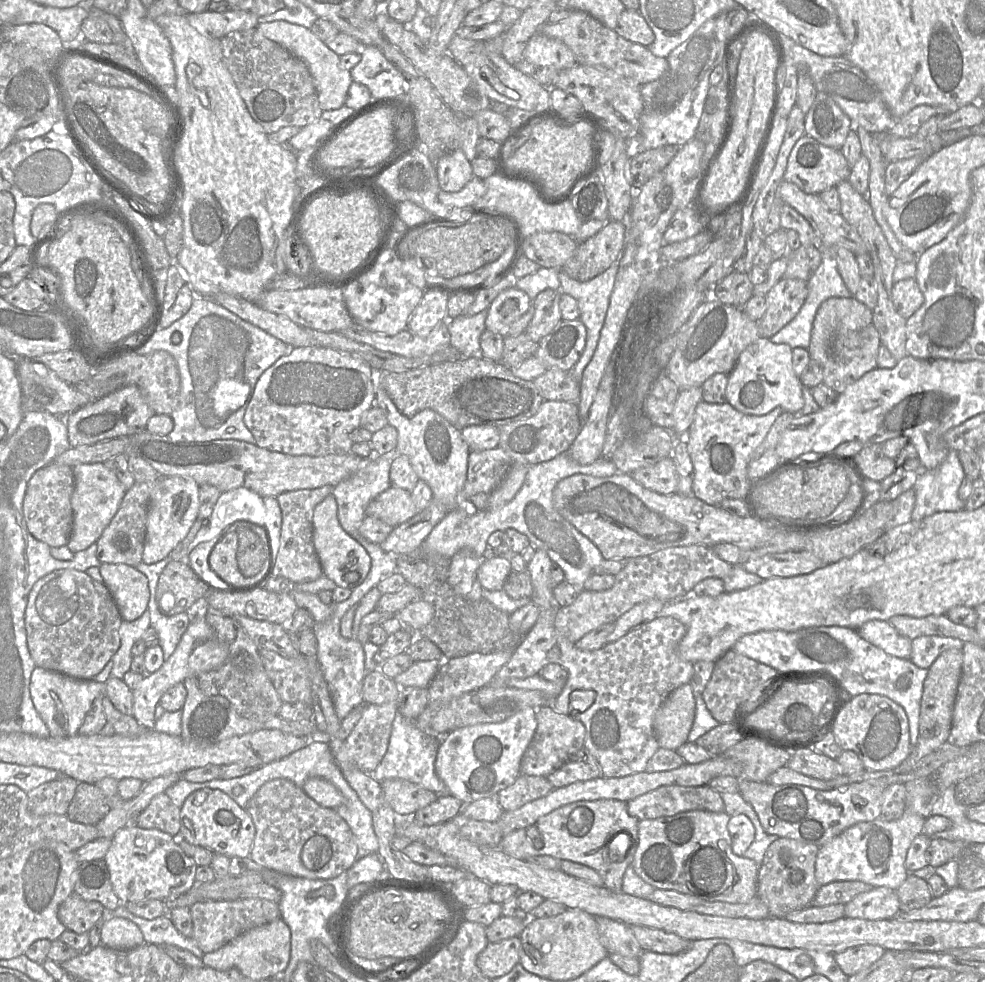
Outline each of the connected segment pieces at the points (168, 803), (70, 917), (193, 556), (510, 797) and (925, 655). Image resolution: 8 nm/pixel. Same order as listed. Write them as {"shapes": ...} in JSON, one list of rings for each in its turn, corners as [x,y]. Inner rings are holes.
{"shapes":[[[[165,793],[157,794],[135,817],[133,824],[143,829],[158,829],[179,838],[180,808]]],[[[72,893],[60,904],[57,916],[67,930],[82,934],[88,932],[106,912],[100,902],[87,901]]],[[[222,530],[222,532],[214,537],[213,539],[200,543],[196,547],[194,547],[191,552],[188,554],[187,562],[190,565],[190,567],[193,569],[193,571],[204,581],[207,583],[207,586],[220,589],[226,591],[228,589],[227,584],[225,581],[220,579],[217,574],[211,569],[209,565],[209,555],[211,551],[213,550],[214,546],[221,540],[221,534],[226,530]]],[[[520,774],[512,785],[499,791],[497,796],[502,811],[509,812],[546,796],[552,790],[547,777]]],[[[921,636],[912,640],[910,661],[916,666],[929,669],[940,654],[949,649],[963,649],[960,639],[940,636]]]]}

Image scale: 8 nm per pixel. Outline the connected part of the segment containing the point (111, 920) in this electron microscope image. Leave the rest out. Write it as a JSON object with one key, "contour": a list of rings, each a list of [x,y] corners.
{"contour":[[[109,915],[101,929],[101,945],[112,949],[132,949],[144,944],[140,928],[132,921]]]}

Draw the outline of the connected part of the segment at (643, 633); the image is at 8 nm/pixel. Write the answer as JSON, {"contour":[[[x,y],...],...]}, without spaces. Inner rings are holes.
{"contour":[[[555,609],[540,612],[535,625],[522,638],[511,659],[497,672],[490,684],[504,686],[511,679],[538,675],[547,664],[561,665],[566,669],[568,679],[561,693],[549,703],[558,713],[570,715],[584,725],[584,747],[598,761],[602,776],[624,777],[645,771],[648,761],[659,748],[653,729],[655,713],[672,690],[681,684],[689,683],[693,673],[693,663],[682,659],[677,649],[686,633],[686,627],[673,617],[656,617],[632,629],[615,642],[606,643],[594,651],[585,651],[577,648],[556,630],[554,625],[556,614]],[[576,689],[591,689],[596,693],[594,703],[583,712],[573,711],[570,707],[569,697]]]}

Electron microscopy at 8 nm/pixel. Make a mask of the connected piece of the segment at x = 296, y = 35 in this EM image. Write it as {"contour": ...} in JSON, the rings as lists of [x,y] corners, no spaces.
{"contour":[[[281,20],[258,23],[256,28],[266,38],[306,63],[313,78],[322,111],[336,110],[345,105],[349,87],[353,82],[350,71],[342,66],[340,56],[326,46],[310,29]]]}

